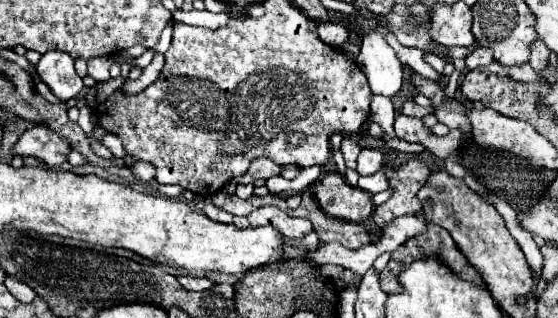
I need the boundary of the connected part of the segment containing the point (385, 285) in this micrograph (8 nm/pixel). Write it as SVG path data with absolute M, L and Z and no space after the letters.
M424 221L424 223L426 223L426 231L424 233L410 237L404 245L400 245L400 249L392 251L388 265L380 273L382 289L386 293L390 293L390 289L396 289L396 273L400 273L400 269L404 269L414 259L420 259L420 257L426 257L426 255L440 257L462 279L482 283L480 273L460 253L460 249L456 247L456 243L448 235L448 231L438 227L438 225L434 225L434 223L430 223L430 221Z

